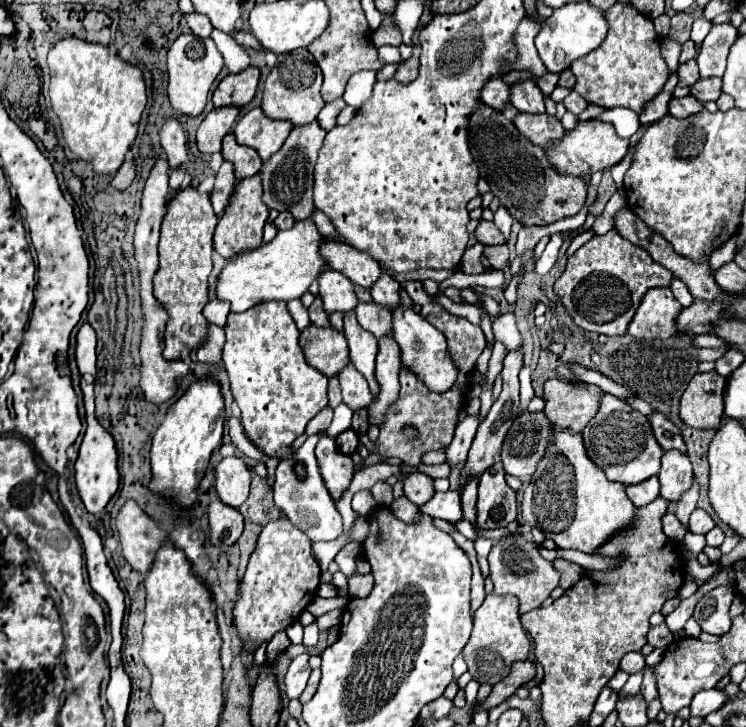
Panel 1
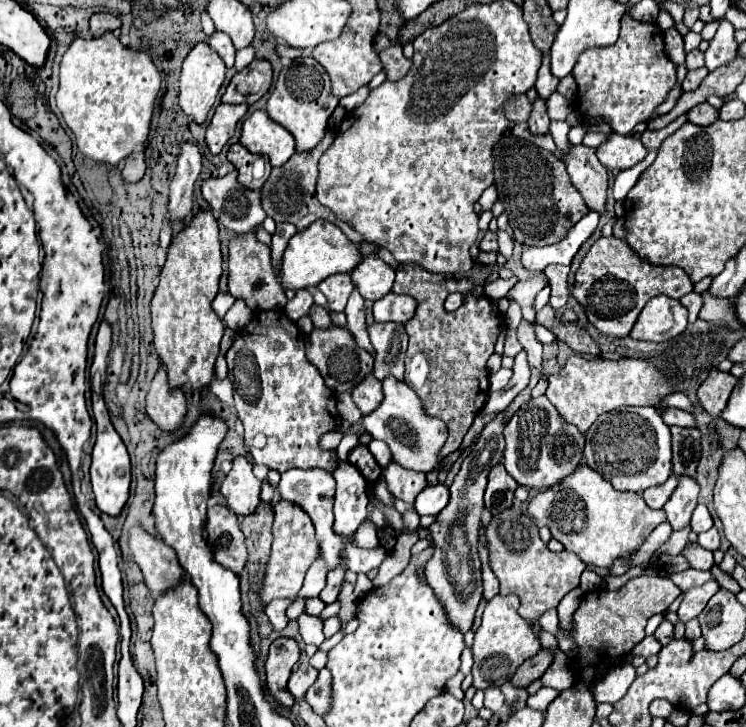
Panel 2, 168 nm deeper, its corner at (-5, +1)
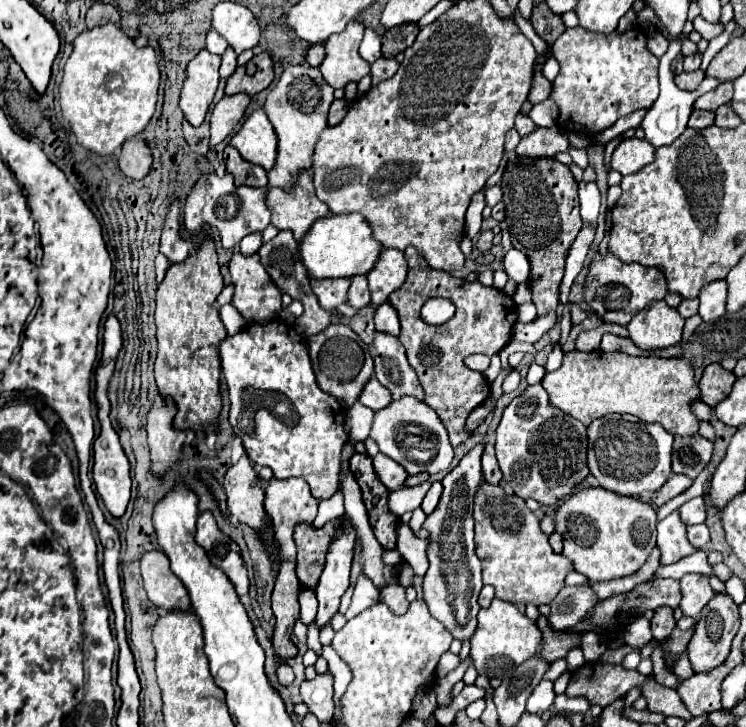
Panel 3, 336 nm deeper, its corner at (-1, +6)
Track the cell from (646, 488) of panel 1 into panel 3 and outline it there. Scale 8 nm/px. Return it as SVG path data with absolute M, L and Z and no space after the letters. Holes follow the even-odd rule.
M673 474L657 492L653 492L653 496L651 496L651 504L653 506L661 506L661 504L665 504L669 498L673 498L673 496L677 496L677 494L681 494L681 492L685 492L689 486L691 486L691 478L689 476L681 476L681 474Z

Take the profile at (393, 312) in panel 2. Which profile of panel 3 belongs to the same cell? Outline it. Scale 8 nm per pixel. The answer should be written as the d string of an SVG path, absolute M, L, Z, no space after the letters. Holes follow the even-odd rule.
M385 302L381 304L377 310L375 310L375 328L381 330L381 332L389 332L389 334L395 334L399 336L399 320L397 320L397 310Z

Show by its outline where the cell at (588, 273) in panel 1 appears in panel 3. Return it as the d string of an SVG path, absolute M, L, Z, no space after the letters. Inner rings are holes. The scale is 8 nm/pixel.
M609 250L605 254L597 252L589 264L587 278L583 282L583 302L589 312L597 314L603 322L627 326L631 318L641 312L649 302L663 300L667 294L665 276L661 276L659 268L645 268L641 264L625 264L617 260Z

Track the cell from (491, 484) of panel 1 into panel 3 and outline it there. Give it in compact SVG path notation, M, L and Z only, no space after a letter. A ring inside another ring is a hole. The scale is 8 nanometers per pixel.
M487 444L485 452L483 452L483 476L485 476L485 482L489 482L489 484L499 484L503 478L501 470L497 466L493 444Z

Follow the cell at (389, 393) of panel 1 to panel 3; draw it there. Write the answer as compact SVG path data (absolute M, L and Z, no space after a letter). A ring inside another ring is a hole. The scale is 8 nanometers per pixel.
M413 396L391 400L387 408L377 410L369 436L377 442L379 450L385 456L399 462L409 474L419 474L419 472L437 474L447 470L453 460L453 448L449 444L441 418L433 412L433 408L429 408L425 402Z

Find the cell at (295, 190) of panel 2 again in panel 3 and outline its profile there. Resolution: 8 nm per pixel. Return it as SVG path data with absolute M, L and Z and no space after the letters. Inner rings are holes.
M299 172L293 188L269 188L265 204L277 230L291 230L295 240L311 228L317 218L329 216L329 208L317 198L309 172Z

